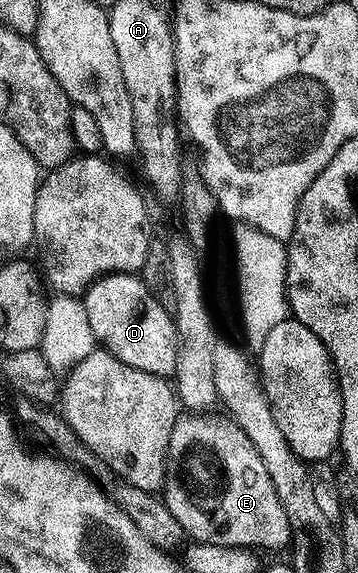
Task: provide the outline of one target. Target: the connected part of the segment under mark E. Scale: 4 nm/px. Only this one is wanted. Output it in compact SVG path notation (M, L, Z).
M223 449L219 451L223 463L231 467L227 471L227 491L221 509L221 535L215 535L209 519L189 501L187 493L181 487L181 481L169 473L166 474L163 486L163 500L166 507L179 519L179 527L183 527L186 538L193 541L202 541L212 545L230 545L248 551L257 549L281 549L290 544L289 524L287 511L283 511L283 503L279 503L279 495L275 495L275 483L271 483L271 475L267 475L267 467L259 469L261 473L251 473L249 467L241 465L241 453L229 453Z

